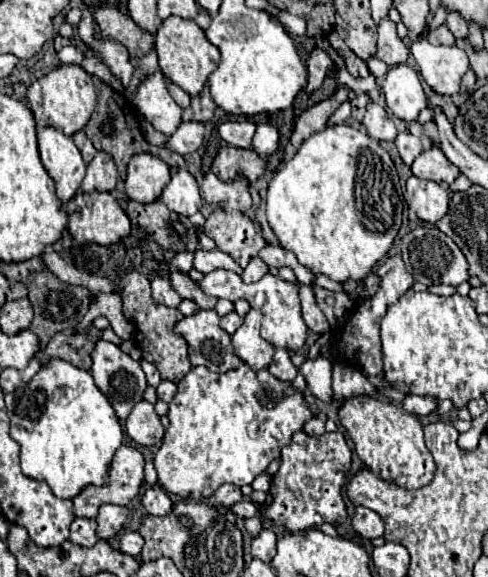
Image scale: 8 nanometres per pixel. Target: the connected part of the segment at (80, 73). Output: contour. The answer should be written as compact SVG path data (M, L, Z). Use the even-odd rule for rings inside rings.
M61 65L53 69L51 73L47 73L45 77L37 79L28 87L27 91L29 89L33 93L37 89L41 91L41 97L27 97L37 125L39 127L49 125L49 127L61 129L65 135L73 135L81 131L95 109L95 89L93 89L91 75L79 65Z

